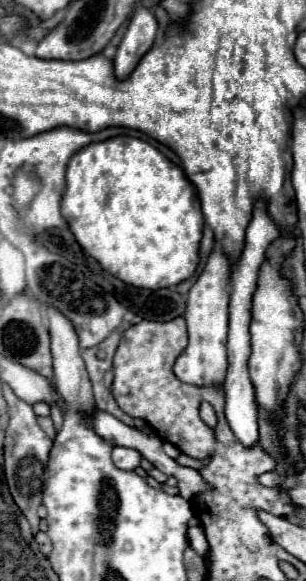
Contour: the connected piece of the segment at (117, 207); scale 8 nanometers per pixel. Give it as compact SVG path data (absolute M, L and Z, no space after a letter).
M120 135L80 149L66 169L62 217L84 249L128 285L162 289L194 275L204 215L186 173L150 143Z

